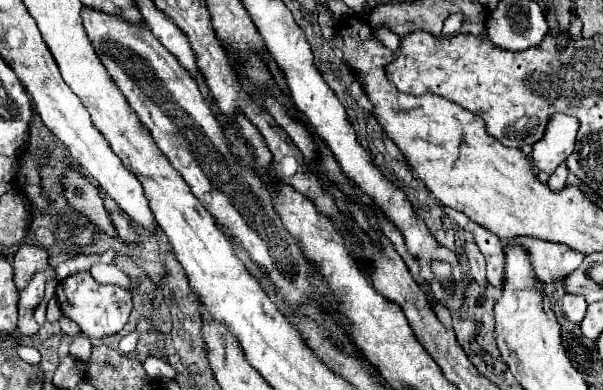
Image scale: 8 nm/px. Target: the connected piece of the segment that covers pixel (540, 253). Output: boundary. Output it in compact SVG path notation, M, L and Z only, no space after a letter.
M519 236L505 244L511 246L523 246L523 250L531 256L533 276L537 276L541 282L561 282L565 274L573 272L581 262L583 254L555 242L545 242L539 238Z

